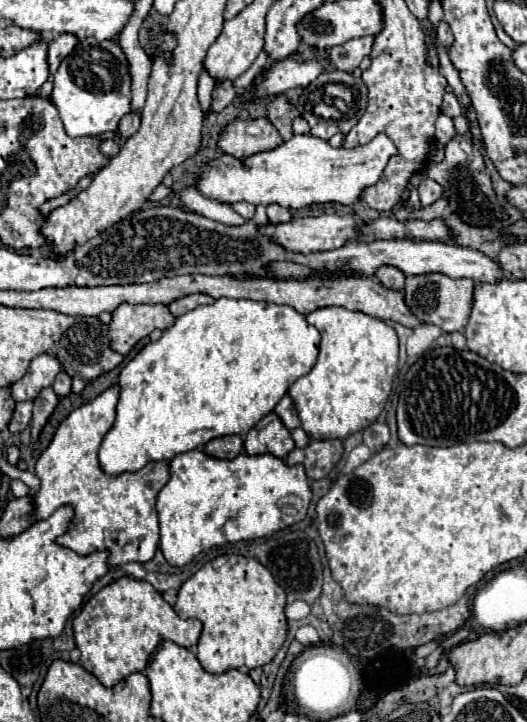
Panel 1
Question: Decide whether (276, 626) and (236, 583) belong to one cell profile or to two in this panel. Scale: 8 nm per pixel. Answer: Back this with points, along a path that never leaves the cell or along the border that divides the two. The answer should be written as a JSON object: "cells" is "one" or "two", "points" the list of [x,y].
{"cells":"one","points":[[257,601]]}

